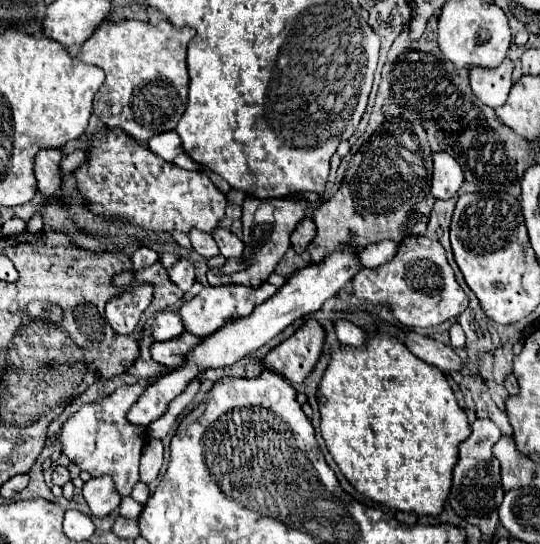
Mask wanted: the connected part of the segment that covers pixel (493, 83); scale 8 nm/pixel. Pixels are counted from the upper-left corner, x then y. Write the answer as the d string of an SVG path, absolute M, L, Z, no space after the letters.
M507 57L499 67L471 67L471 89L473 93L489 107L499 107L507 101L507 95L513 87L511 81L513 61Z

